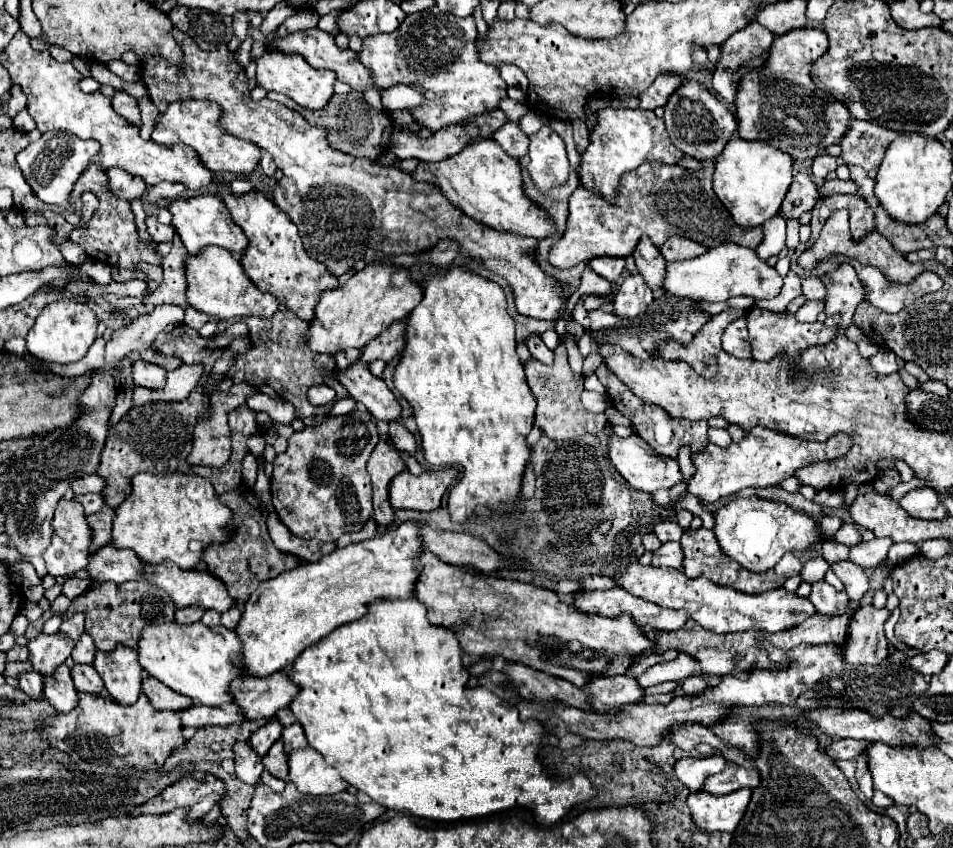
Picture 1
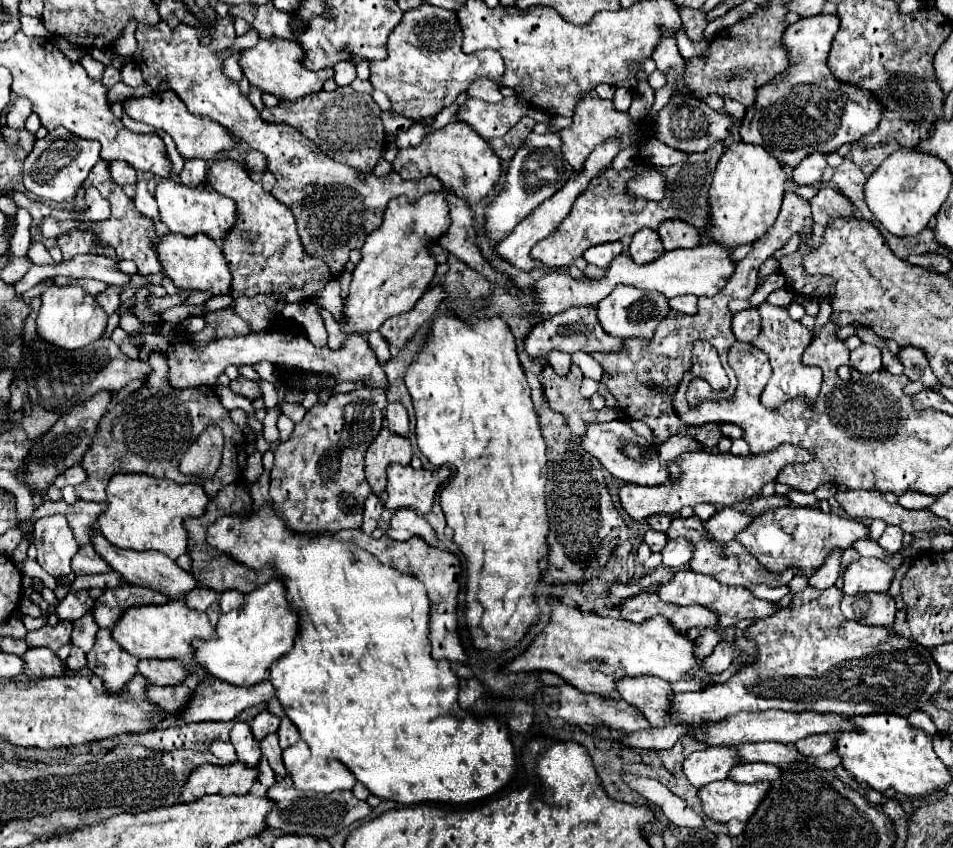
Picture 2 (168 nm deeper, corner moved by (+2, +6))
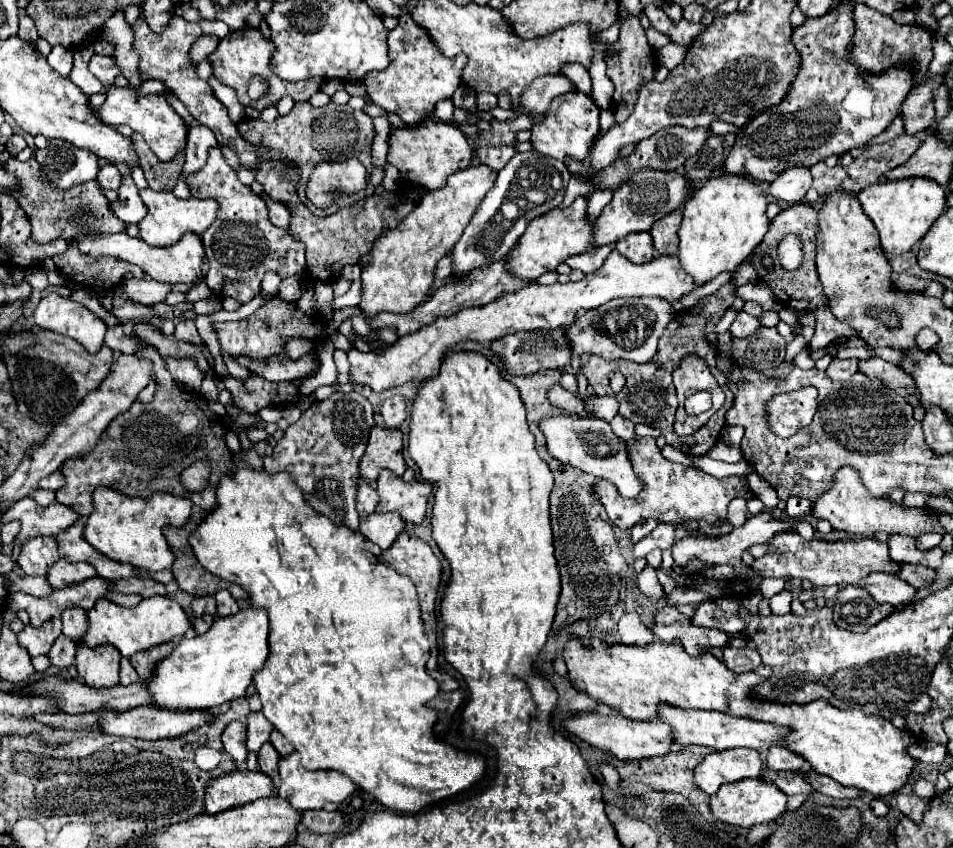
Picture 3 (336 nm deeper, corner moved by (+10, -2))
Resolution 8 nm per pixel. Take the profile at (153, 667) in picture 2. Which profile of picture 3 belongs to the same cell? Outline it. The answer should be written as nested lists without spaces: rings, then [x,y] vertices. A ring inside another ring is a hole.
[[[170,640],[170,644],[160,644],[156,648],[150,648],[148,652],[138,652],[136,656],[132,656],[130,662],[136,668],[140,680],[148,680],[148,676],[152,676],[154,666],[158,664],[158,660],[166,658],[172,650],[174,650],[174,642]]]

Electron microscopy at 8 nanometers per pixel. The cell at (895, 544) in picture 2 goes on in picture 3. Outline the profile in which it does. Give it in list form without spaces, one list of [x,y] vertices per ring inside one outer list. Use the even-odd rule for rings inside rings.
[[[890,536],[888,540],[890,556],[898,564],[922,564],[924,552],[918,550],[916,538],[910,536]]]

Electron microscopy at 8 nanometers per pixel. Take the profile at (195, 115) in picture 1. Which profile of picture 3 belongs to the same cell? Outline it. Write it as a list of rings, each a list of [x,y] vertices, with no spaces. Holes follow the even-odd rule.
[[[108,86],[104,88],[104,94],[106,94],[106,100],[100,108],[94,108],[94,112],[100,116],[100,120],[108,126],[120,126],[120,124],[126,124],[130,126],[134,132],[138,132],[146,144],[150,146],[150,150],[162,160],[162,162],[168,162],[176,156],[176,152],[184,150],[184,144],[186,144],[186,132],[188,132],[188,126],[184,124],[184,120],[172,110],[172,106],[166,102],[164,96],[156,96],[156,94],[150,94],[150,96],[138,96],[130,86]]]

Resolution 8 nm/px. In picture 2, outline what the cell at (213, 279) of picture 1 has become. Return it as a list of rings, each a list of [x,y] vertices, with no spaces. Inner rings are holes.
[[[168,234],[164,238],[156,238],[156,250],[160,254],[160,262],[164,266],[164,274],[172,278],[172,282],[180,290],[202,290],[210,294],[230,294],[232,290],[232,276],[226,266],[222,248],[208,236],[196,234],[196,236],[180,236],[180,234]]]

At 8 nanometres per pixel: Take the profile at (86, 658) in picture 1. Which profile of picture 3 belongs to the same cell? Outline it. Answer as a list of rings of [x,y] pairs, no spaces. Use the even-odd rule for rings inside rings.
[[[66,608],[66,610],[62,612],[62,622],[64,622],[62,632],[64,632],[68,638],[72,638],[74,642],[78,642],[78,640],[84,636],[86,628],[88,628],[86,610],[82,610],[82,608]]]

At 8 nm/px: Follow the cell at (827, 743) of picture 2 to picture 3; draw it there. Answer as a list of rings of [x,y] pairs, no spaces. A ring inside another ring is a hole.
[[[772,746],[768,752],[766,752],[766,766],[770,770],[776,770],[776,772],[782,772],[782,770],[806,770],[806,762],[796,756],[794,752],[788,752],[788,748],[784,746]]]

